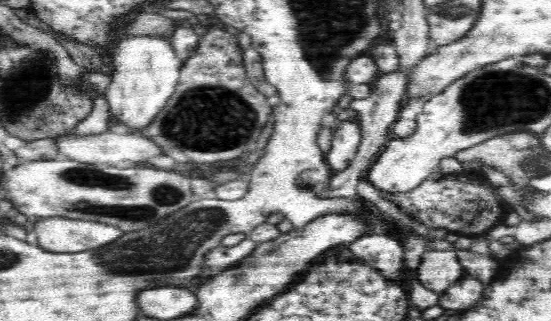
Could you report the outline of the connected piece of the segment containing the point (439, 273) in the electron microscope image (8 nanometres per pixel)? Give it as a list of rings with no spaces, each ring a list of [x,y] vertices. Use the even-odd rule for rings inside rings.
[[[428,250],[418,267],[418,281],[436,293],[446,291],[462,275],[464,269],[455,250]]]

